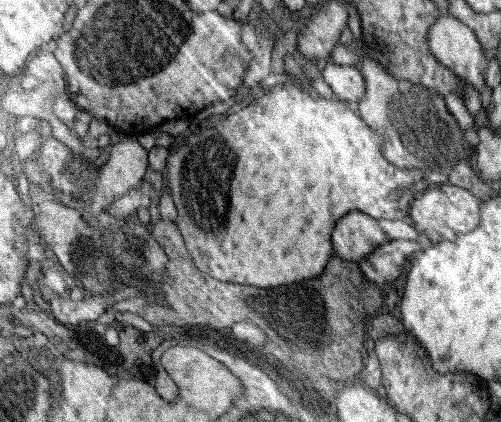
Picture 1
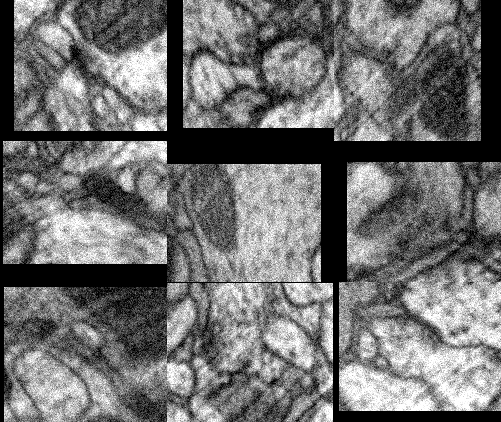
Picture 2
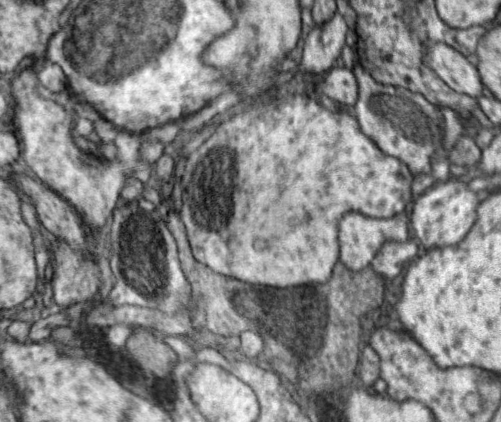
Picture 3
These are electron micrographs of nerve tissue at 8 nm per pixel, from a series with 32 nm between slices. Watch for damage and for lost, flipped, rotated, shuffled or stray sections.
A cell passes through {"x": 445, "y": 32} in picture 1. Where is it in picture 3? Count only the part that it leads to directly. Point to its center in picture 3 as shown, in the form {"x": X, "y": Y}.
{"x": 456, "y": 71}

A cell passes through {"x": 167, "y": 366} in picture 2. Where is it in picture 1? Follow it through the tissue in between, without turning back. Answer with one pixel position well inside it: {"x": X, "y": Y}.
{"x": 348, "y": 84}

